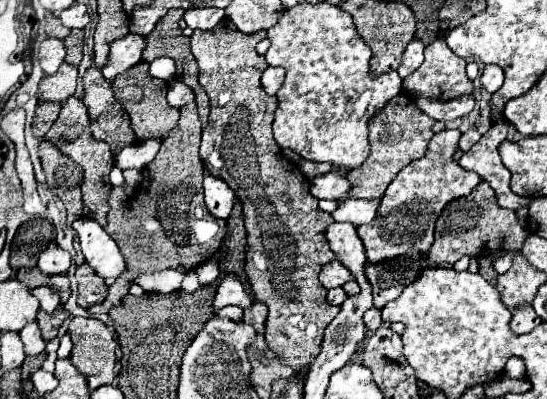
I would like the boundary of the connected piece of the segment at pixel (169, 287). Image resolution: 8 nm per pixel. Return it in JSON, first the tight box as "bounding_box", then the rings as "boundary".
{"bounding_box":[134,269,184,293],"boundary":[[[166,269],[158,273],[145,273],[134,280],[134,283],[144,287],[148,293],[174,293],[180,289],[180,283],[184,279],[184,271],[178,269]]]}

